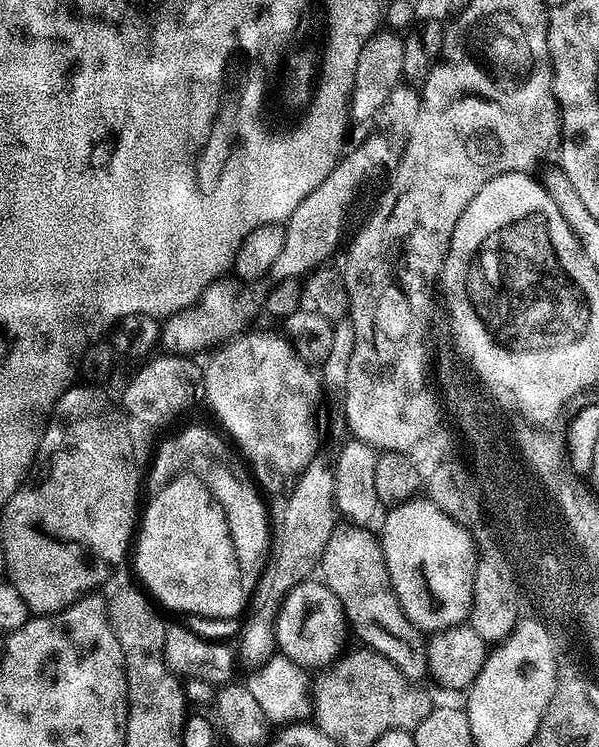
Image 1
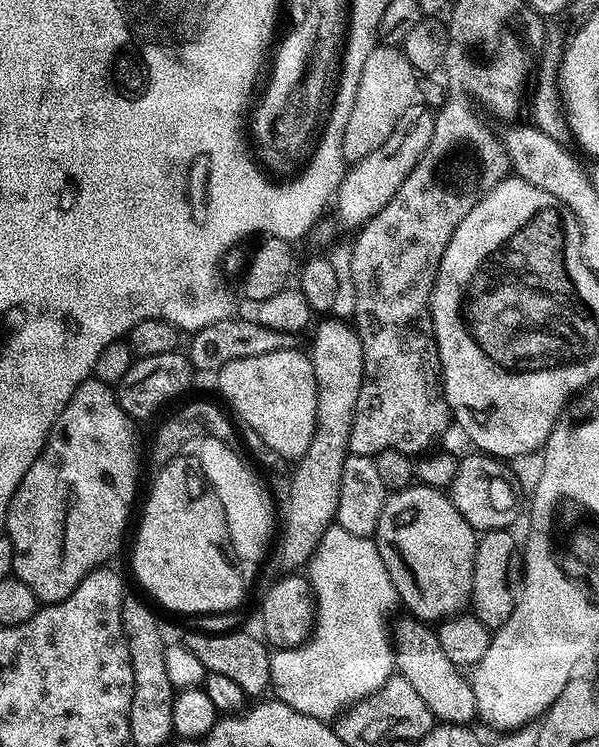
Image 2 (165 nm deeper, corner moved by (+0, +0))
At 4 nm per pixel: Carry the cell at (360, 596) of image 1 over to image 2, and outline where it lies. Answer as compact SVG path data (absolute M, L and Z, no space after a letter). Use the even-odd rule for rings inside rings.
M415 618L408 619L404 629L394 638L394 668L399 675L414 686L422 702L430 706L433 717L445 724L471 725L477 719L476 699L469 677L460 676L461 669L450 658L446 658L446 650L442 650L442 642L438 642L435 631L427 623Z

